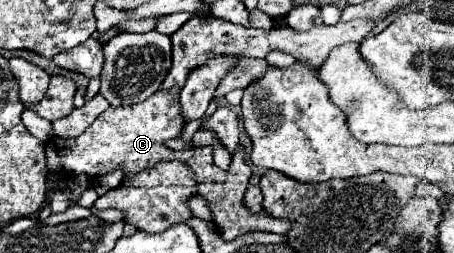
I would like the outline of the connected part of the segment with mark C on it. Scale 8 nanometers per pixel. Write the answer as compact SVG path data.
M179 87L159 89L151 97L147 97L147 101L135 105L109 107L79 137L71 139L53 137L45 145L49 173L65 173L69 177L87 175L91 183L97 183L103 175L115 169L123 169L123 177L129 177L141 173L147 167L157 165L159 161L171 161L171 159L189 161L191 159L189 151L179 153L165 145L165 141L179 137L181 129L187 123L187 119L181 113L179 95L181 95Z

